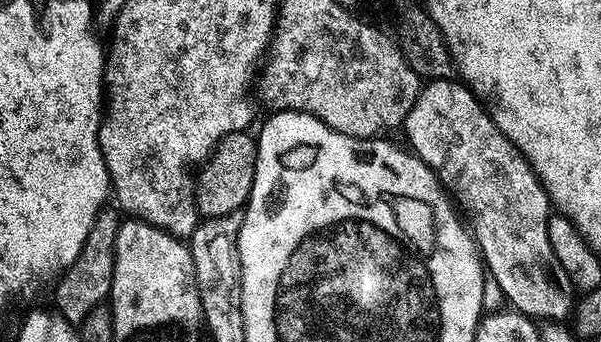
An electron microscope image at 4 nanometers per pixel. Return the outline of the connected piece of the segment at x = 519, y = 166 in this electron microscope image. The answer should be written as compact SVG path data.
M430 79L425 82L418 90L418 98L416 103L412 103L412 111L408 111L404 122L404 130L406 129L406 137L410 140L409 148L419 157L428 168L434 170L435 177L438 178L443 190L456 202L457 208L470 216L468 220L469 228L472 230L472 236L477 244L478 252L484 262L485 268L488 270L489 276L495 281L502 291L502 296L507 302L510 301L517 312L527 315L532 319L538 317L546 317L547 322L562 323L571 316L572 313L572 297L570 301L570 293L572 294L572 286L567 281L564 271L560 267L560 263L556 259L556 255L552 255L552 243L548 243L548 223L552 216L552 206L550 204L550 196L546 193L538 176L534 173L533 167L522 158L522 152L518 150L514 144L506 138L500 131L500 127L496 127L493 116L486 112L485 105L474 96L471 89L467 89L461 80L453 79Z

